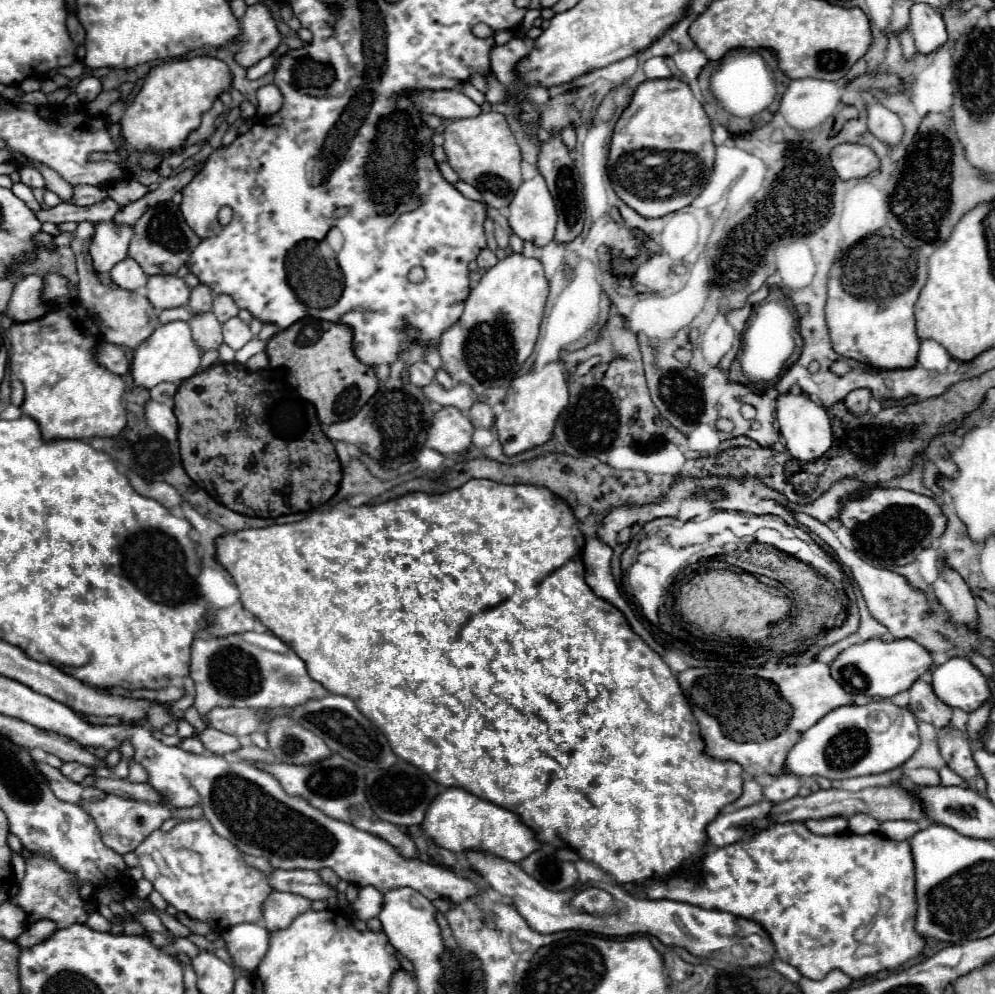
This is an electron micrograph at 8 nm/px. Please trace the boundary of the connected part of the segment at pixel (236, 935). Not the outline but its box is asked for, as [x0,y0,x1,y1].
[221,924,269,976]

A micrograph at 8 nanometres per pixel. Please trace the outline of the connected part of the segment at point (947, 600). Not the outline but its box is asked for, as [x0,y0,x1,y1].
[933,570,979,630]

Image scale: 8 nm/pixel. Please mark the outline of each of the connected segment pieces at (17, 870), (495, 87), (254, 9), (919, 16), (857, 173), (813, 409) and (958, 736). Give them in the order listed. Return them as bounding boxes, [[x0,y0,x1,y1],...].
[[11,853,26,882],[485,76,505,104],[235,4,281,68],[909,4,947,54],[829,144,879,180],[777,394,833,462],[939,728,979,782]]

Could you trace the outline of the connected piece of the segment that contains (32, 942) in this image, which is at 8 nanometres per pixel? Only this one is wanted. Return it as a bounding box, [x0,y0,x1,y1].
[17,920,57,948]

